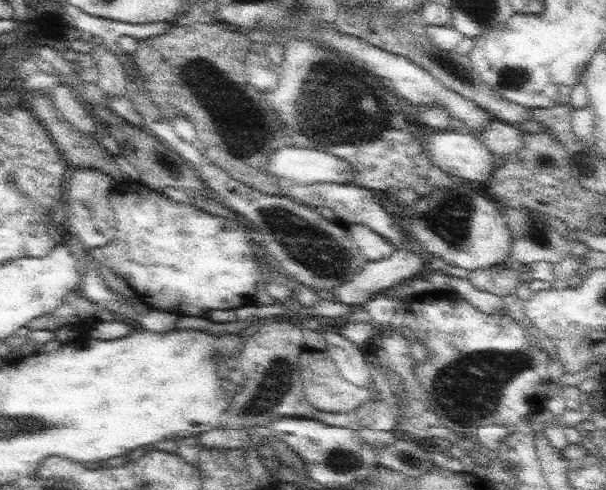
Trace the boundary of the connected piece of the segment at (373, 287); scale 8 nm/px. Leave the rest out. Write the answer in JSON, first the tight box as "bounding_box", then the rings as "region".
{"bounding_box":[333,249,429,306],"region":[[[397,249],[389,258],[368,261],[359,274],[333,288],[333,292],[340,302],[363,306],[391,286],[420,276],[429,259],[409,250]]]}

